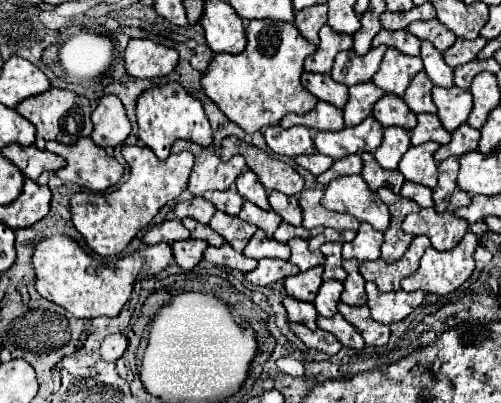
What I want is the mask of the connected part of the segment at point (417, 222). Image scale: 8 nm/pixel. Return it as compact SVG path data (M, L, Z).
M456 189L444 213L436 213L434 209L420 209L418 213L412 213L404 219L402 229L412 235L426 235L432 241L432 247L438 251L454 249L468 231L464 219L454 215L454 209L468 203L470 195L464 193L462 189Z

